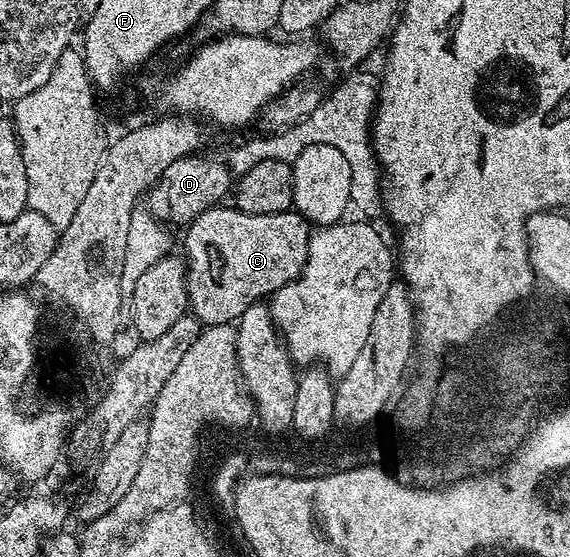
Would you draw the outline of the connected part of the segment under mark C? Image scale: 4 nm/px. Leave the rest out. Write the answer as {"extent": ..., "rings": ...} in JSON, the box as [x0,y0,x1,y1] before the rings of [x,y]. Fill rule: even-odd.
{"extent":[183,205,311,326],"rings":[[[218,205],[207,209],[202,215],[193,219],[188,224],[185,235],[185,251],[183,250],[183,258],[187,264],[185,280],[187,281],[187,289],[189,290],[189,311],[198,322],[204,326],[223,325],[224,323],[236,324],[242,313],[248,309],[252,303],[260,303],[266,297],[272,297],[280,287],[287,285],[291,281],[295,281],[301,276],[301,270],[305,267],[307,261],[307,253],[309,252],[309,239],[311,236],[311,224],[308,219],[304,219],[295,209],[284,211],[283,213],[275,213],[274,215],[252,215],[251,213],[243,213],[238,211],[236,206]]]}

